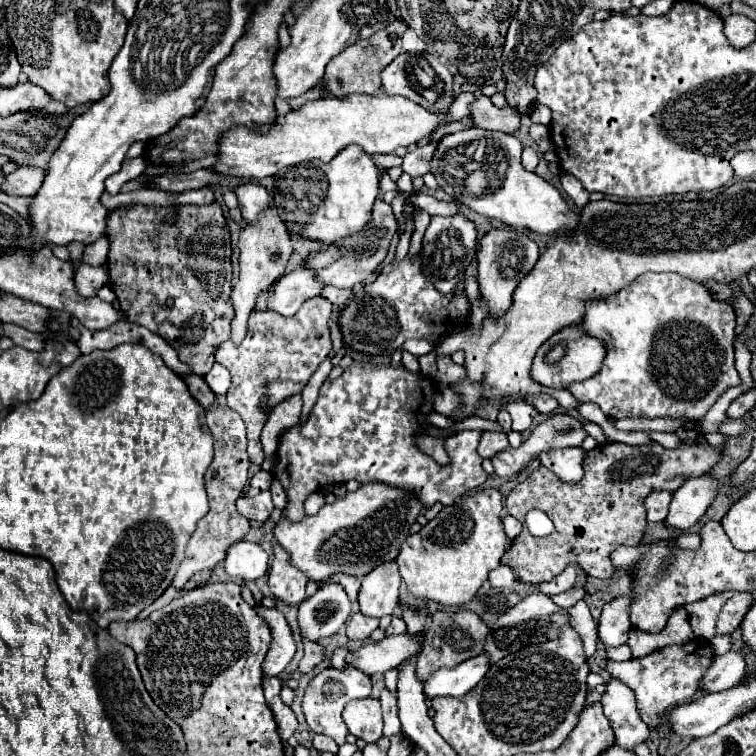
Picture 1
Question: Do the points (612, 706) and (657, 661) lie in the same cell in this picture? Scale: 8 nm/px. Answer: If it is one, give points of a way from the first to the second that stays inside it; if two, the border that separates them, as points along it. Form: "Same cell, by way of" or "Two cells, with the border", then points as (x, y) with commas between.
Two cells, with the border (607, 676), (620, 678), (620, 681), (626, 682), (626, 685), (635, 692), (640, 717), (646, 721), (650, 729)

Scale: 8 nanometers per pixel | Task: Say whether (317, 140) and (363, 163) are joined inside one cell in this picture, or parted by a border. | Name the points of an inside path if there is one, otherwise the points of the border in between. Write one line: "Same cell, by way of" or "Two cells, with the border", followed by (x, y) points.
Two cells, with the border (288, 167), (314, 160), (326, 163), (331, 162), (341, 150), (346, 149), (350, 145), (360, 146), (360, 149), (365, 150), (367, 154), (373, 155)

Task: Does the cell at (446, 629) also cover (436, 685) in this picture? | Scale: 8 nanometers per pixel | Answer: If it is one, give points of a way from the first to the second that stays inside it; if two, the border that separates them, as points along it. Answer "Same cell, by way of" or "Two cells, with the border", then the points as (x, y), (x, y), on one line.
Two cells, with the border (424, 683), (437, 670), (440, 670), (440, 667), (455, 667), (461, 662), (466, 662), (469, 658), (474, 658), (484, 653)

